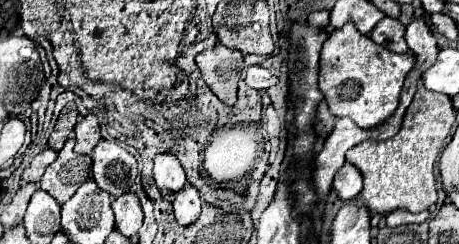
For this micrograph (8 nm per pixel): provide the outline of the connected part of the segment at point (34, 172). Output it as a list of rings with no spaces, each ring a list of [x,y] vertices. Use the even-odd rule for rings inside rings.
[[[43,149],[33,161],[31,161],[31,165],[23,171],[23,175],[21,175],[21,179],[25,181],[25,183],[31,183],[31,181],[41,181],[41,177],[43,177],[43,173],[45,173],[45,169],[53,163],[57,159],[57,151],[53,151],[53,149]]]

